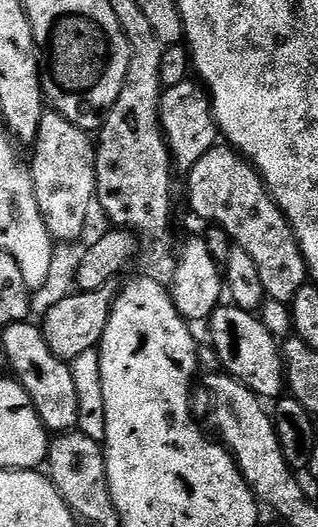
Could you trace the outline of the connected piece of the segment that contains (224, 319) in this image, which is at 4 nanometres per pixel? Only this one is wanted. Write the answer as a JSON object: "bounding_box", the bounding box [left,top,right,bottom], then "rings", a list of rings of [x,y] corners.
{"bounding_box":[207,306,286,398],"rings":[[[218,306],[207,321],[217,360],[224,371],[259,397],[277,398],[286,391],[285,358],[277,337],[263,326],[260,315],[236,306]]]}

